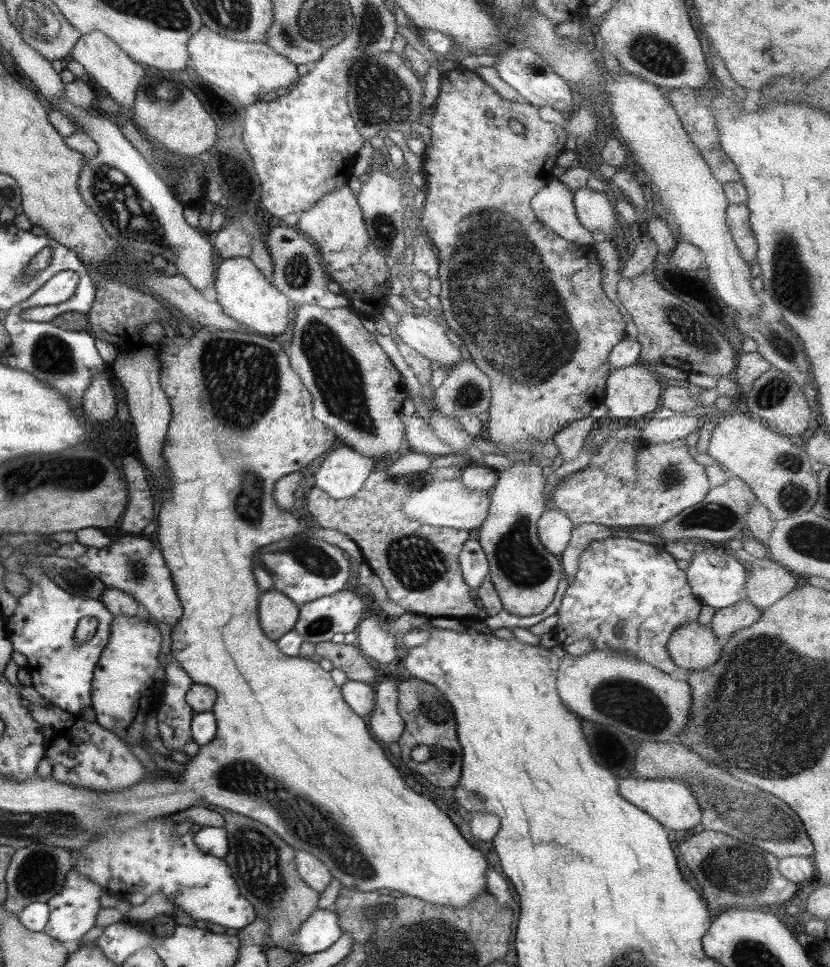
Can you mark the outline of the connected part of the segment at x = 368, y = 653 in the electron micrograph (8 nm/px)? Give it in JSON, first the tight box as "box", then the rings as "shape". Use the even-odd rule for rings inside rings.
{"box":[354,611,396,664],"shape":[[[376,611],[363,619],[355,630],[354,645],[374,664],[388,664],[395,660],[396,641],[393,634],[383,630],[381,621],[388,621],[382,613]]]}

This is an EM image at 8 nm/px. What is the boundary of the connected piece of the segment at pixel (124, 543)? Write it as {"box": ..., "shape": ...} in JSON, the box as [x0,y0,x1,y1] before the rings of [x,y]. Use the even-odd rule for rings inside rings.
{"box":[74,533,182,628],"shape":[[[126,533],[117,541],[109,544],[107,548],[87,547],[85,553],[74,560],[104,585],[131,595],[147,610],[149,620],[154,624],[165,622],[172,628],[176,620],[182,615],[175,585],[154,539],[143,537],[141,534]]]}

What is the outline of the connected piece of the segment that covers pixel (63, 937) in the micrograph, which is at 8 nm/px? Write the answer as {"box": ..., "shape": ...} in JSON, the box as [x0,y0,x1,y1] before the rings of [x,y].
{"box":[43,865,101,943],"shape":[[[72,865],[71,870],[65,876],[63,888],[46,902],[48,906],[48,921],[43,932],[59,943],[78,943],[83,934],[94,925],[95,914],[100,908],[99,894],[101,894],[101,888],[97,884],[93,884],[91,880],[87,880],[85,876],[81,876],[77,870],[73,870]]]}

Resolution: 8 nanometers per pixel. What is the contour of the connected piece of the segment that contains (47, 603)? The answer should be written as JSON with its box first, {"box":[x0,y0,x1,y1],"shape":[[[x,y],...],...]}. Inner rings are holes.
{"box":[5,548,112,714],"shape":[[[31,548],[21,553],[18,558],[20,573],[31,581],[30,589],[23,595],[18,597],[17,608],[11,618],[5,622],[6,633],[9,642],[12,644],[12,650],[23,654],[26,658],[25,668],[28,670],[32,683],[30,684],[43,698],[49,703],[54,704],[57,708],[79,714],[85,707],[91,706],[90,692],[91,679],[95,663],[99,658],[100,650],[104,644],[107,644],[109,636],[109,625],[112,621],[112,615],[105,609],[101,601],[92,598],[81,599],[65,592],[56,584],[53,584],[40,570],[30,566],[30,560],[39,555],[35,549]],[[93,618],[96,619],[95,634],[83,644],[74,642],[73,633],[79,619]]]}

